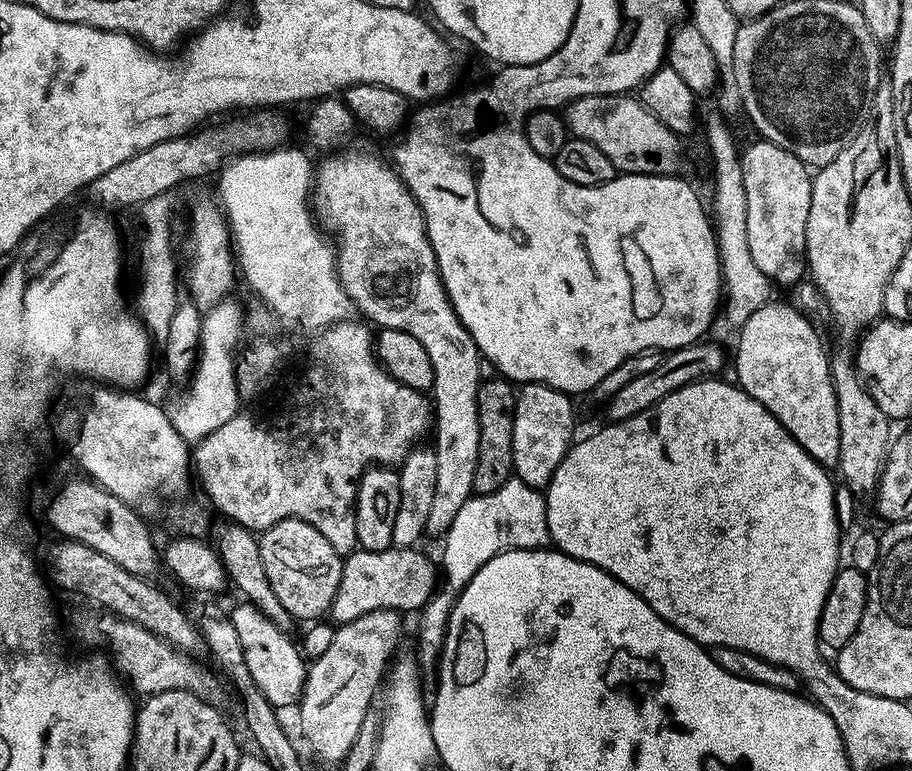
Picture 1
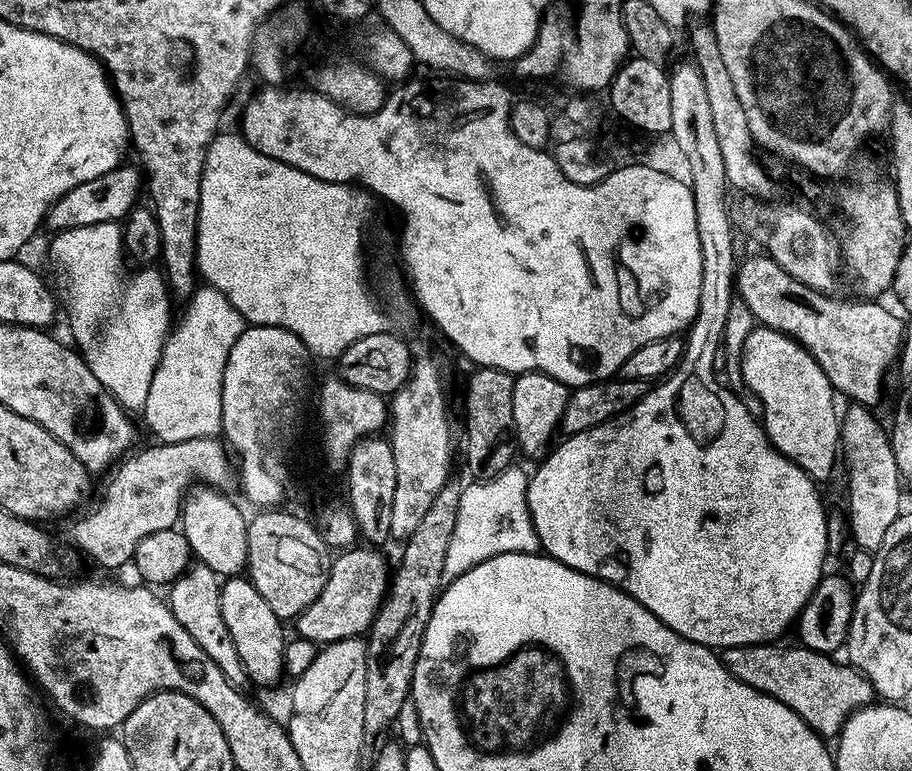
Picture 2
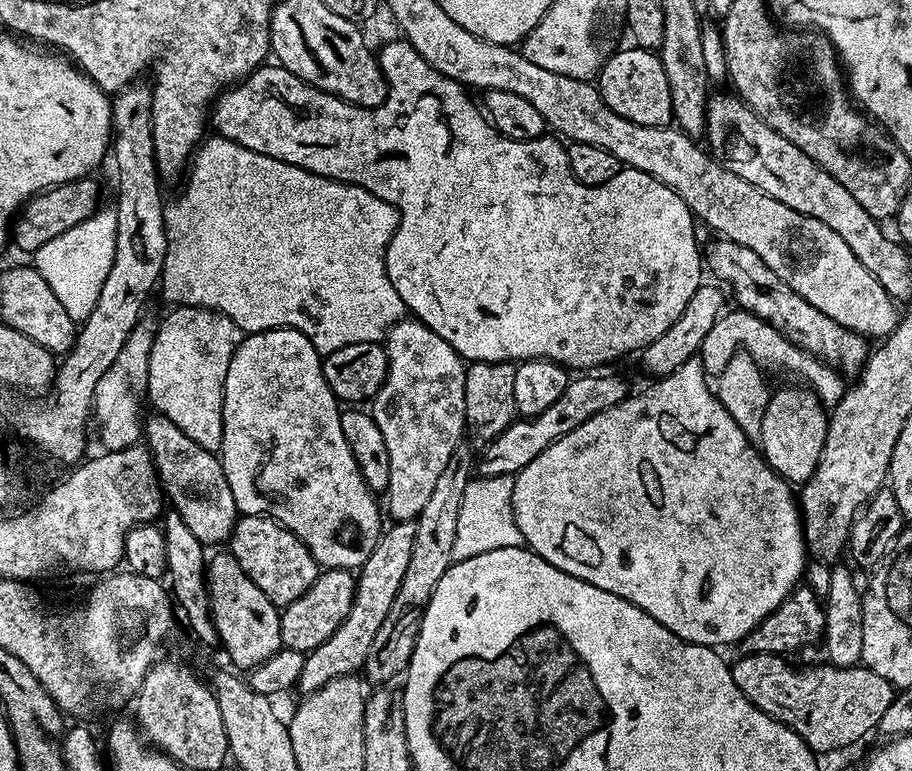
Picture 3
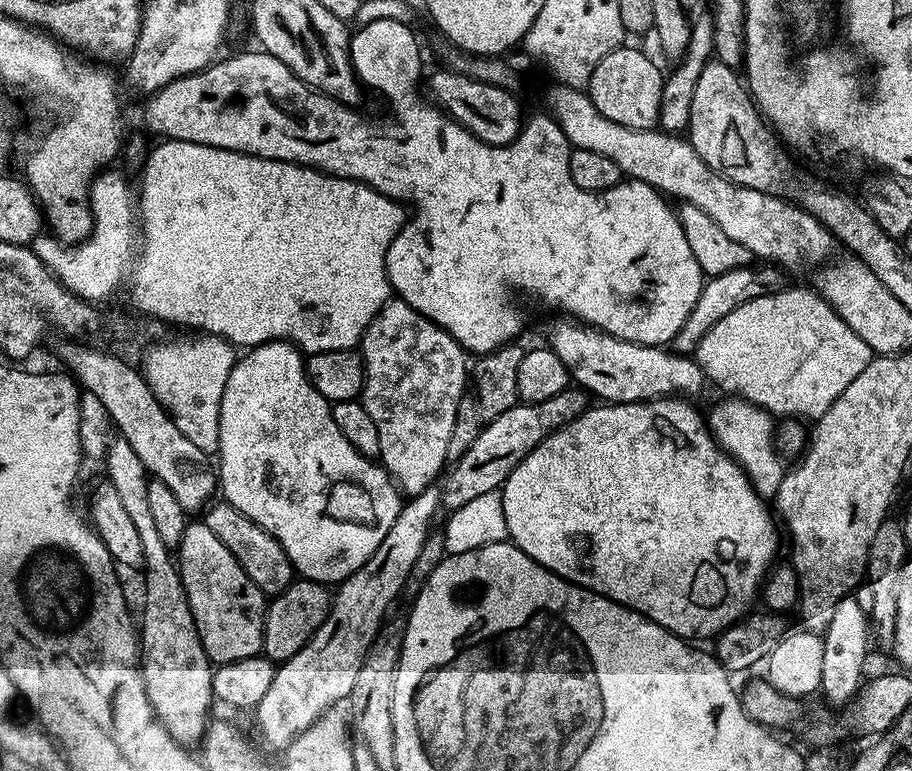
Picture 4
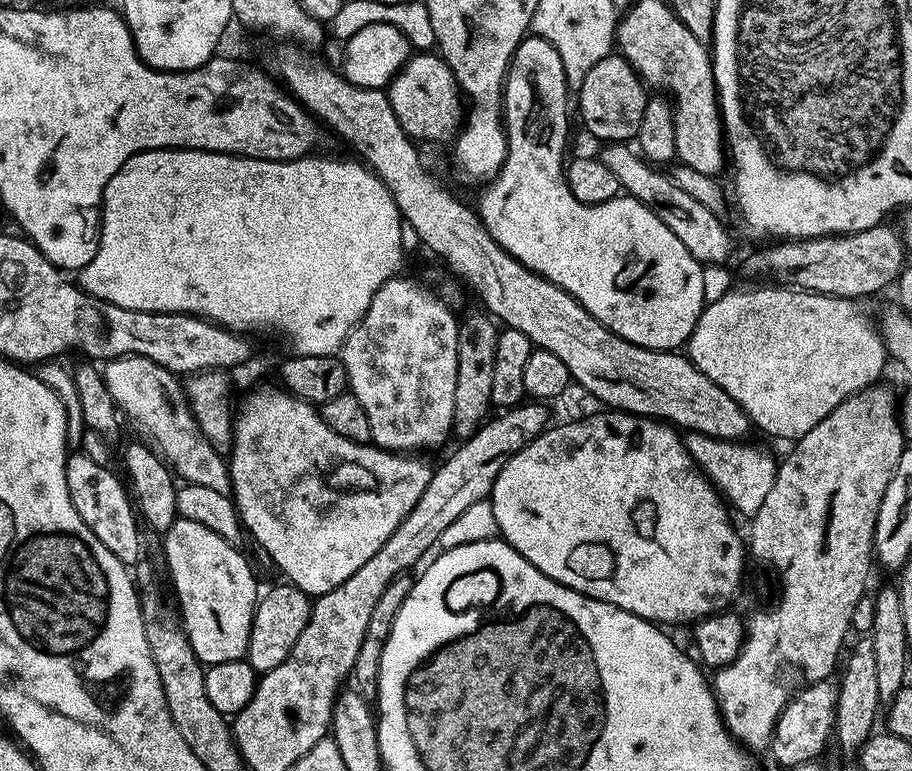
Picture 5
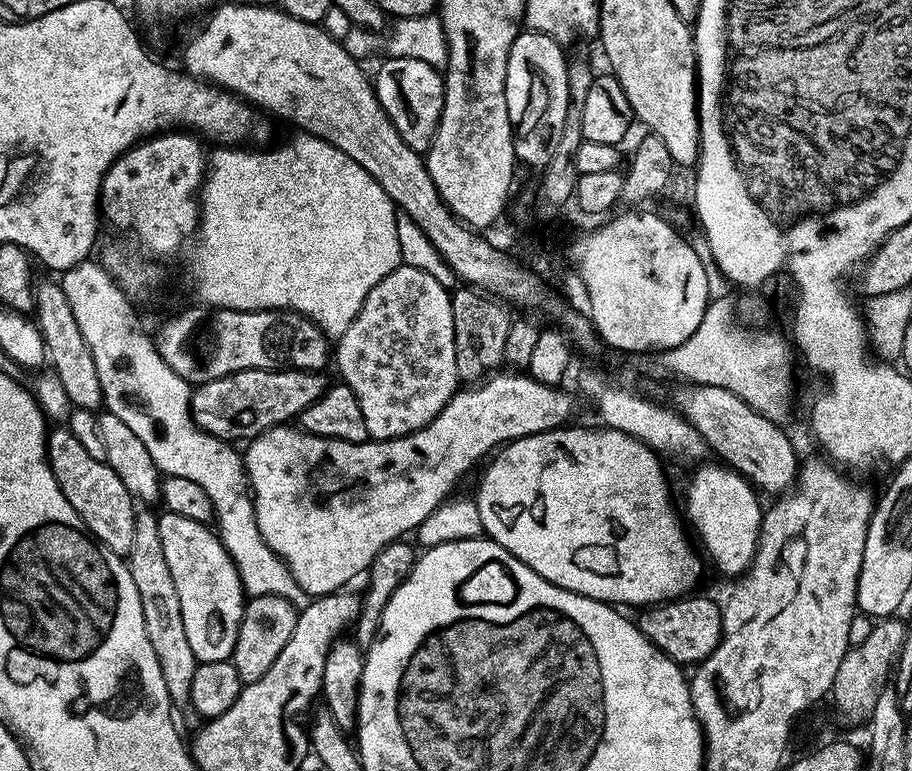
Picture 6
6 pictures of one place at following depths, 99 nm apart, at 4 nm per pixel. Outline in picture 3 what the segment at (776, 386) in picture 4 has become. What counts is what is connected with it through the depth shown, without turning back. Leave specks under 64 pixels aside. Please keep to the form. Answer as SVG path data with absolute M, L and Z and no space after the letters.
M743 310L725 311L719 320L710 326L710 334L706 334L706 342L702 342L698 359L709 377L716 378L721 375L727 362L736 352L743 351L752 355L752 358L760 367L772 372L789 372L797 376L797 381L803 382L816 393L816 396L825 406L835 406L846 391L846 380L835 368L825 364L819 356L810 356L804 353L799 346L792 344L774 326L770 326L762 318L758 318L753 312Z

